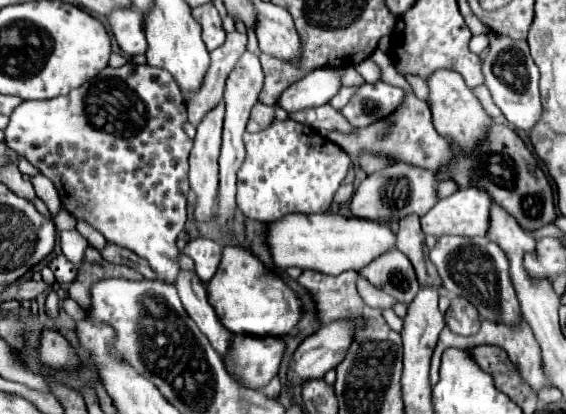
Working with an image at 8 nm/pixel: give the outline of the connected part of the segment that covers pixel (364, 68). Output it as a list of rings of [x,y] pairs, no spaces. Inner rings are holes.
[[[369,58],[363,60],[359,66],[355,66],[355,70],[361,74],[366,83],[375,83],[379,81],[379,76],[381,76],[379,66],[375,62],[371,62]]]

